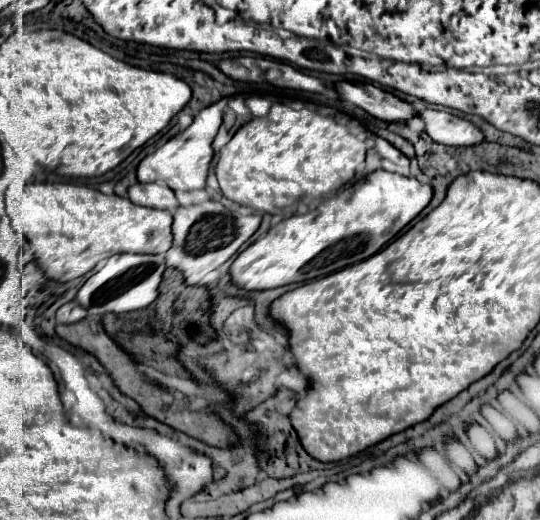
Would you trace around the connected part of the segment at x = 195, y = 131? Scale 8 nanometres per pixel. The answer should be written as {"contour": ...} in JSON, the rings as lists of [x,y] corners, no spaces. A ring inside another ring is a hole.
{"contour":[[[220,102],[200,110],[194,116],[194,122],[186,130],[178,132],[164,146],[160,146],[158,150],[154,150],[152,154],[148,154],[146,158],[140,160],[140,164],[136,168],[138,182],[164,182],[174,192],[204,188],[208,168],[214,158],[214,150],[210,144],[220,128],[220,124],[222,124],[222,104]]]}

